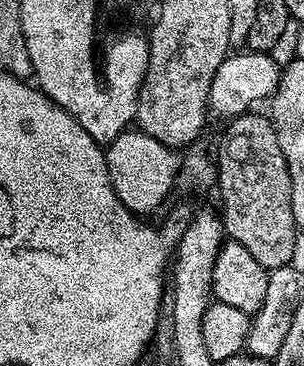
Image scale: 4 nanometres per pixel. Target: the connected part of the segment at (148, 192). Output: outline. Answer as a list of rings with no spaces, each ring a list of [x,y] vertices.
[[[127,129],[107,146],[105,152],[113,189],[116,191],[121,203],[134,214],[145,215],[144,213],[156,210],[163,203],[170,189],[173,190],[181,167],[181,158],[173,148],[164,146],[162,142],[156,141],[154,137],[148,137],[147,134],[137,129]]]

